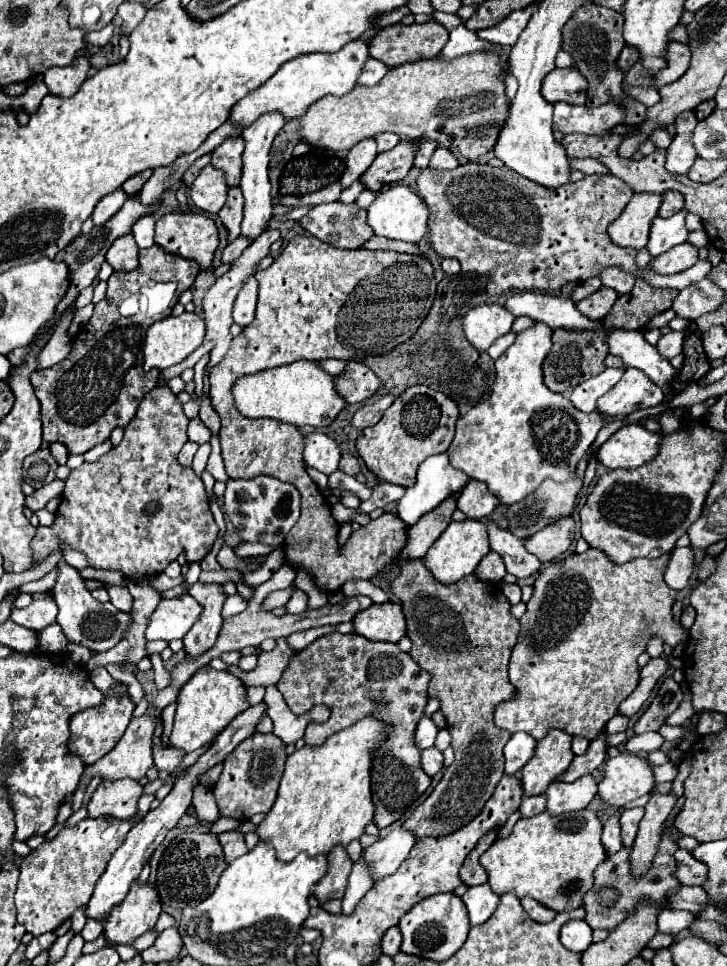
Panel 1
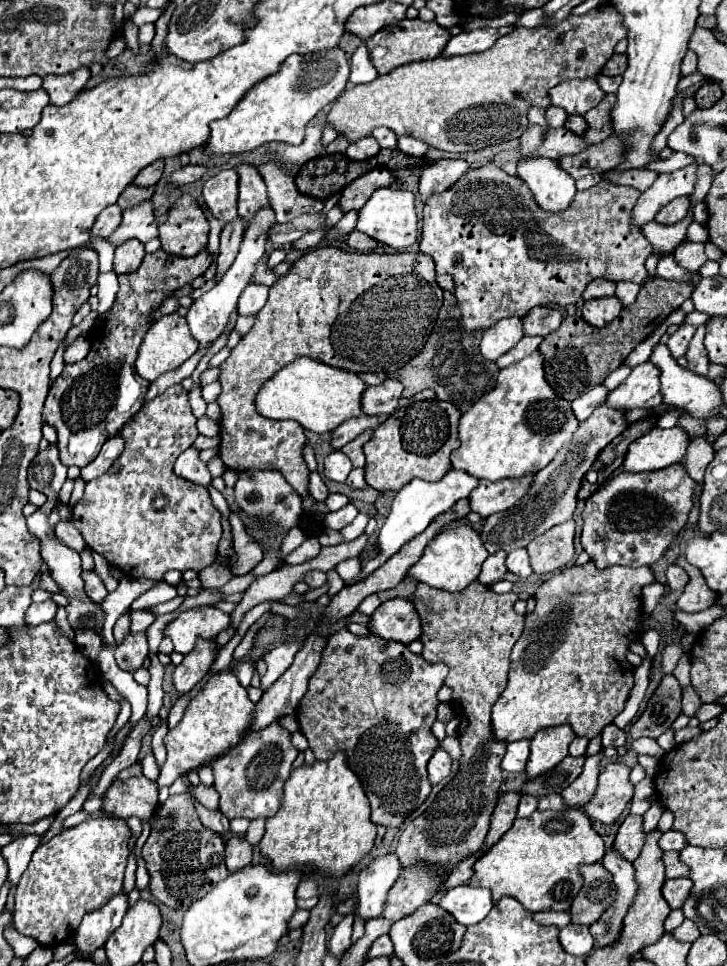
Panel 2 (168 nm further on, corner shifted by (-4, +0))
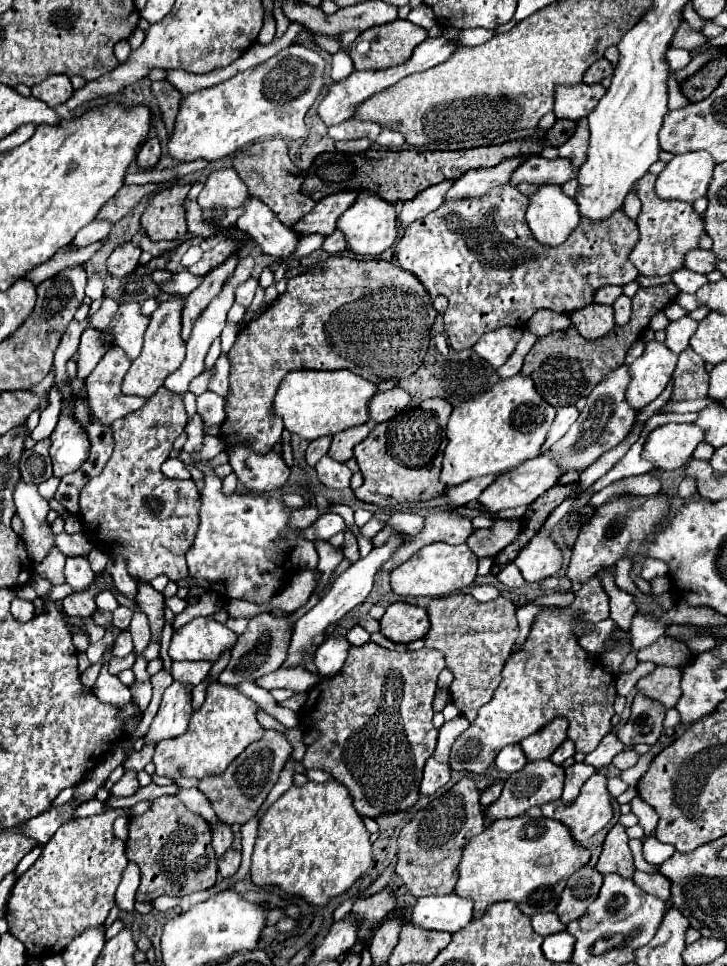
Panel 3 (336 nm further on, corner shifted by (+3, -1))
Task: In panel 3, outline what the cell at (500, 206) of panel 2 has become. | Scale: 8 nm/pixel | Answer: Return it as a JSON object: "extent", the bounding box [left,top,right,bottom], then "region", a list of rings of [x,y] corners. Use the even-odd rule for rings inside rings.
{"extent":[395,184,639,352],"region":[[[507,184],[471,202],[443,202],[439,210],[407,226],[395,246],[399,268],[415,274],[431,300],[439,294],[449,300],[445,336],[457,352],[471,348],[481,334],[495,328],[525,328],[535,310],[573,312],[589,306],[601,286],[625,286],[639,276],[629,262],[639,232],[623,210],[599,226],[581,222],[567,246],[543,250],[527,230],[527,206],[529,198]]]}

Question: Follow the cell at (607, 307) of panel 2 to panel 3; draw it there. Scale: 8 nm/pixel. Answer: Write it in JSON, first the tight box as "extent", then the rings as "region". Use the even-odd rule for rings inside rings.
{"extent":[571,304,615,340],"region":[[[591,304],[575,314],[571,314],[573,326],[579,330],[579,334],[587,340],[597,340],[605,334],[609,334],[615,326],[613,322],[613,308],[603,304]]]}

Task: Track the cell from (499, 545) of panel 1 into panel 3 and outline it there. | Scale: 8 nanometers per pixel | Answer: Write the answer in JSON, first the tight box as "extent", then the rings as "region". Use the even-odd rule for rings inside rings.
{"extent":[499,562,525,588],"region":[[[511,562],[511,566],[505,566],[503,568],[503,572],[499,572],[499,582],[503,582],[507,588],[519,588],[525,580],[523,580],[523,576],[521,576],[521,572],[519,572],[519,568]]]}

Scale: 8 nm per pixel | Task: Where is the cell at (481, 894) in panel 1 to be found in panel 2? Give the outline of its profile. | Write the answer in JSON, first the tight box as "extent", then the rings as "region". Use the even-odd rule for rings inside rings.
{"extent":[440,885,494,925],"region":[[[470,885],[448,889],[446,895],[440,899],[440,903],[442,909],[452,913],[452,917],[462,925],[480,923],[494,907],[490,889]]]}

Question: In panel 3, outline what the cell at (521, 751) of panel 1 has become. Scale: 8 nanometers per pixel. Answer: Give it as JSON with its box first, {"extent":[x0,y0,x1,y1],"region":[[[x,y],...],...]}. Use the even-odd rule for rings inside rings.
{"extent":[495,744,527,774],"region":[[[511,744],[511,746],[505,746],[499,754],[497,754],[497,760],[495,760],[495,766],[507,774],[513,774],[513,772],[519,772],[523,766],[527,764],[527,758],[521,750],[519,744]]]}

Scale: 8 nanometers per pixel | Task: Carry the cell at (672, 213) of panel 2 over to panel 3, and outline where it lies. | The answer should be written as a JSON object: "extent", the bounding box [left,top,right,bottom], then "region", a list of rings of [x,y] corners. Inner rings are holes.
{"extent":[629,174,705,276],"region":[[[645,174],[637,184],[637,196],[641,198],[641,214],[637,216],[639,242],[629,254],[629,260],[635,264],[641,276],[667,276],[685,266],[685,254],[699,248],[699,238],[705,230],[703,218],[695,214],[689,202],[681,200],[663,200],[655,194],[655,176]]]}

